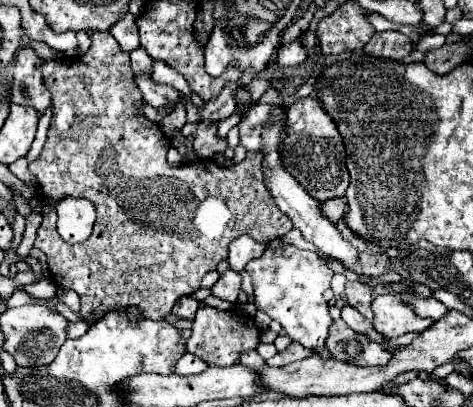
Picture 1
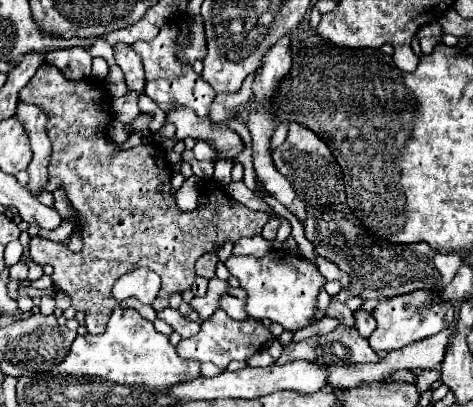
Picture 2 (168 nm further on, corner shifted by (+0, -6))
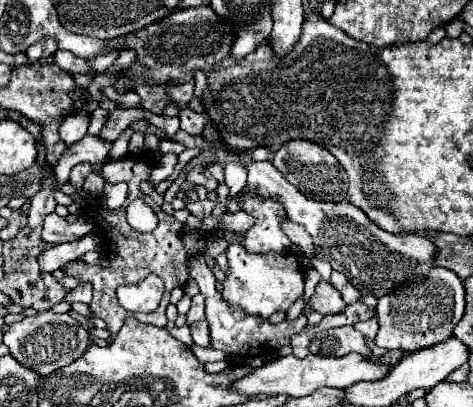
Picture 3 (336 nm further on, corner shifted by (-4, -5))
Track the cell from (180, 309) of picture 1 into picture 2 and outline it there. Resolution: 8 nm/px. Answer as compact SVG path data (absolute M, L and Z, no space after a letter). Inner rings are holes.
M164 308L158 312L158 318L168 322L182 338L190 338L190 336L196 336L198 330L200 330L200 324L198 322L190 322L186 320L178 310L174 308Z

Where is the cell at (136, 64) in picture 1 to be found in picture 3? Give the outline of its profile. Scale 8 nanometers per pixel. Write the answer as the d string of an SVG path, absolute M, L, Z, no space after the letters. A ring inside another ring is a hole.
M128 127L128 129L124 129L122 133L120 133L120 137L114 141L114 145L112 145L112 149L110 149L110 157L114 157L114 159L122 159L126 153L128 153L128 141L130 141L130 137L132 137L132 129Z

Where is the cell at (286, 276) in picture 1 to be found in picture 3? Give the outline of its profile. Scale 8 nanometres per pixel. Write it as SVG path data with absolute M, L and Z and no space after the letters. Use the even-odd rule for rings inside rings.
M234 243L228 247L226 255L230 275L224 281L222 297L238 305L246 315L268 319L274 311L288 311L290 305L304 295L304 269L294 253L248 253L240 243Z

